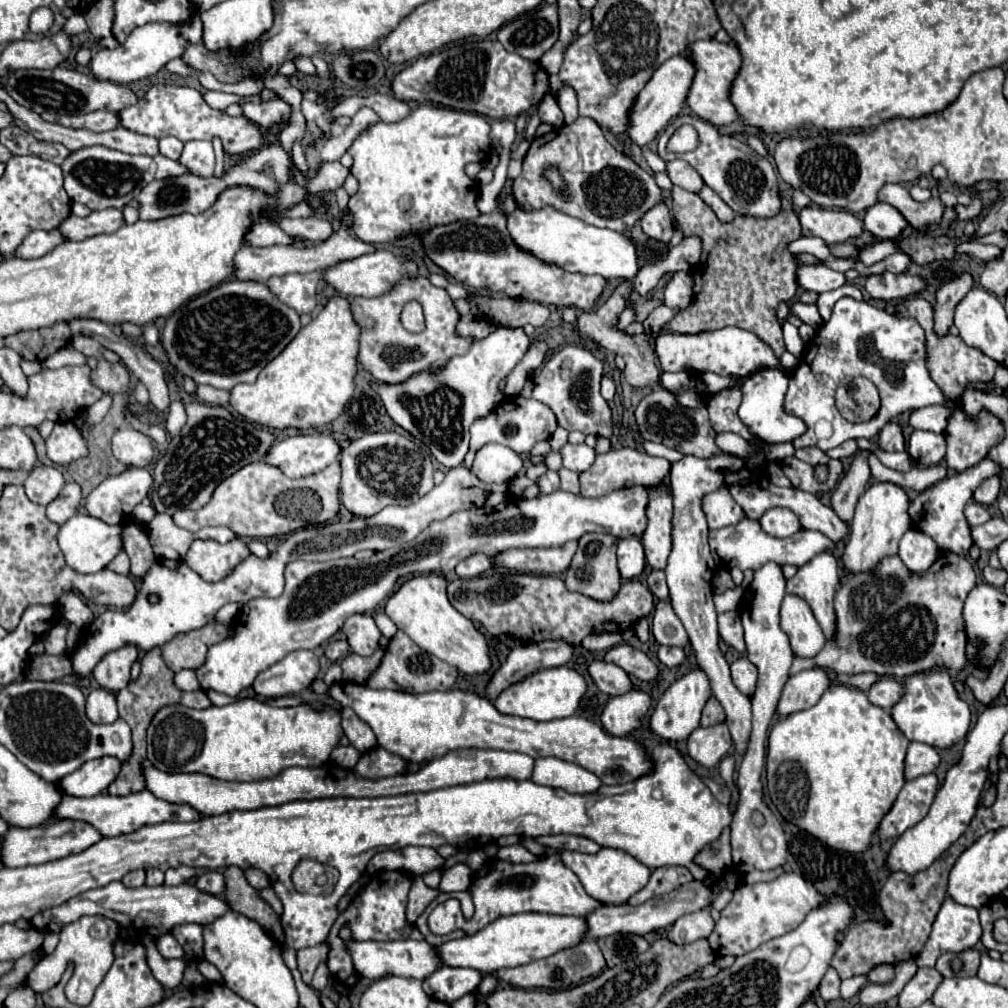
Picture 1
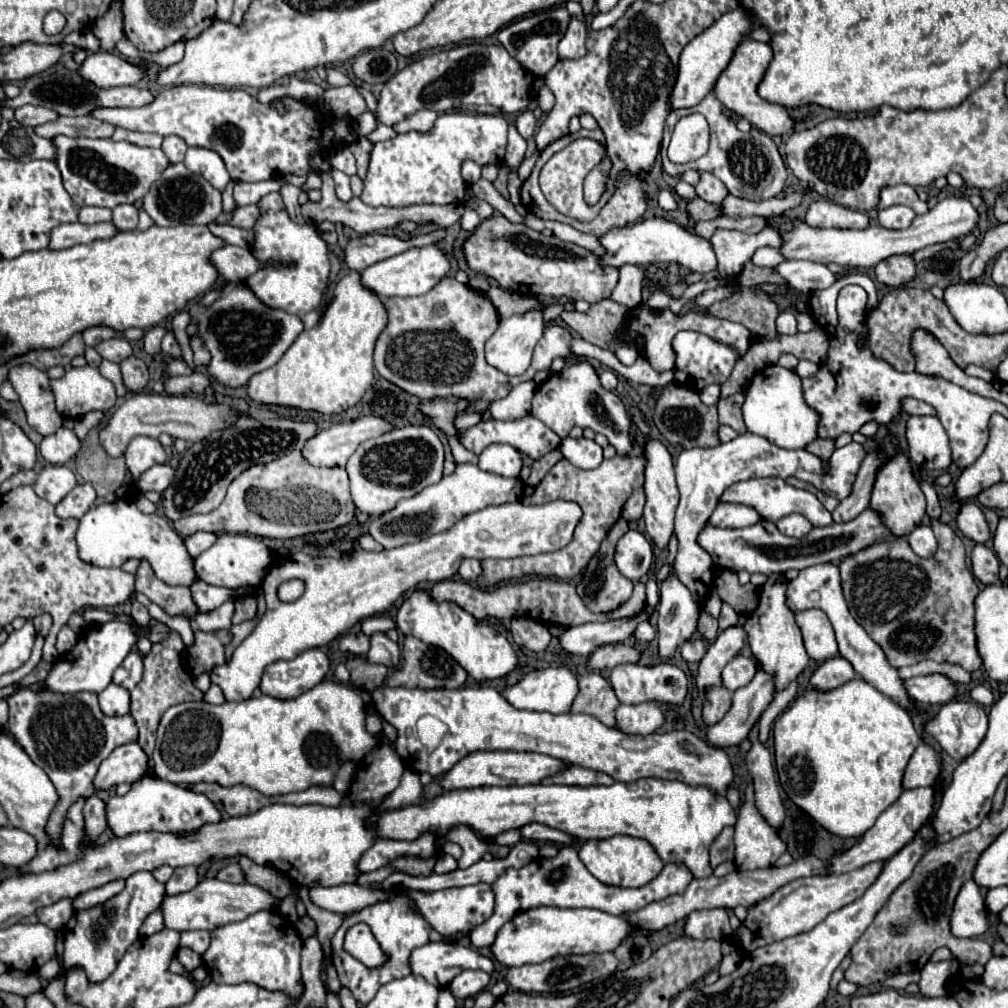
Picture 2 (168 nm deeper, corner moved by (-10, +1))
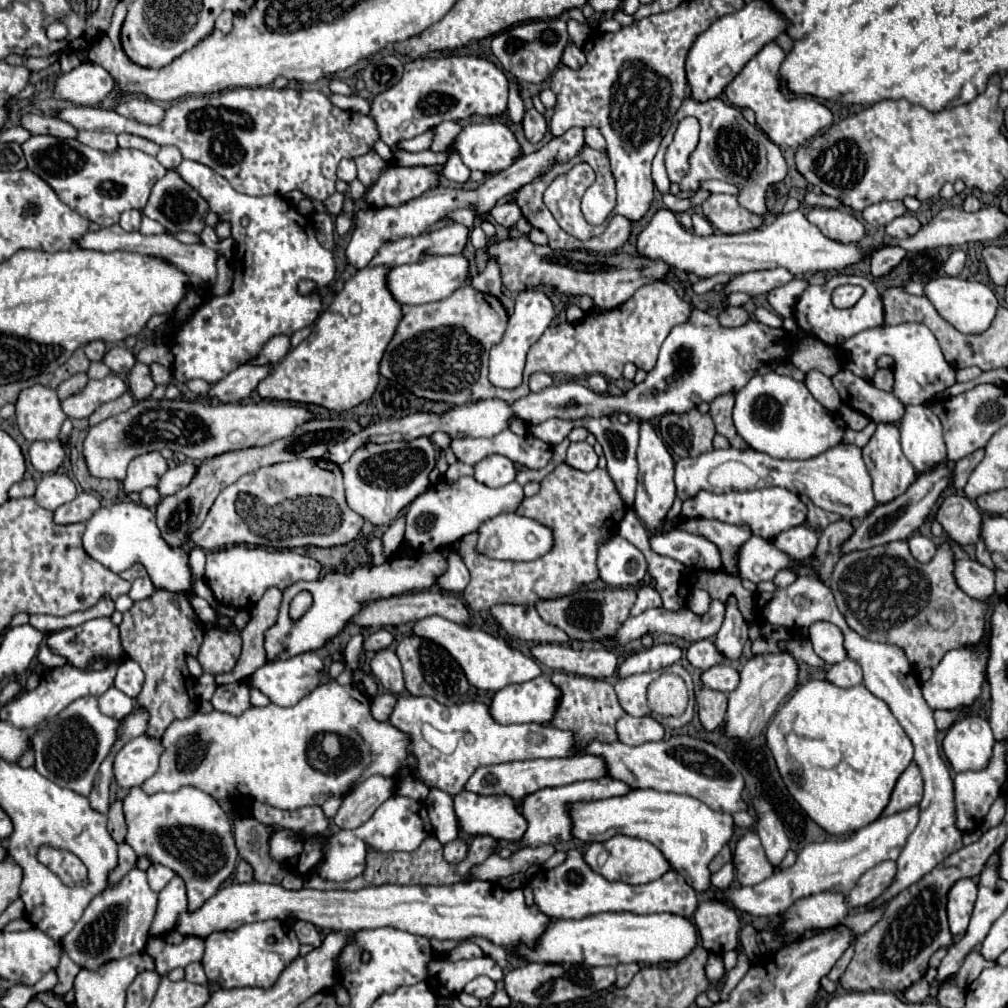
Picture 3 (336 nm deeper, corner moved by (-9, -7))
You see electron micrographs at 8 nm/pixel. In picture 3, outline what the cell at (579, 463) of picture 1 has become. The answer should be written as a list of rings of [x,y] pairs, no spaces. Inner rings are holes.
[[[572,442],[570,448],[568,448],[566,464],[570,464],[576,470],[590,472],[598,466],[598,456],[588,442]]]

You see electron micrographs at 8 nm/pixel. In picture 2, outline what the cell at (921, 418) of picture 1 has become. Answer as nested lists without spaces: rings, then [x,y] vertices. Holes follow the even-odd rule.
[[[907,398],[907,402],[903,402],[903,412],[905,414],[911,414],[911,416],[935,416],[935,408],[921,402],[921,400],[913,400],[913,398]]]

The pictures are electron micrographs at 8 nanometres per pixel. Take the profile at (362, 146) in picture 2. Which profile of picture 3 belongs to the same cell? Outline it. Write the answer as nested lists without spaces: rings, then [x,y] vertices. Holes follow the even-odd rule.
[[[370,152],[362,158],[356,160],[356,166],[358,166],[358,180],[370,188],[370,184],[373,184],[380,176],[382,170],[387,166],[388,162],[384,162],[376,152]]]

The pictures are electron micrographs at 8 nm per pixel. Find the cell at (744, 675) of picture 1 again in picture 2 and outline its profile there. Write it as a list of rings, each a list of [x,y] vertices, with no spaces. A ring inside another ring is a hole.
[[[739,654],[725,666],[723,684],[729,690],[739,690],[747,686],[755,674],[757,674],[757,662],[753,658],[745,658]]]

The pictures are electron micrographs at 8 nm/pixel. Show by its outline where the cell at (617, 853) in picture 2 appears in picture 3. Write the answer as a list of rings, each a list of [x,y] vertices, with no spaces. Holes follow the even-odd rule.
[[[624,834],[612,836],[610,840],[604,840],[604,842],[594,842],[588,848],[588,852],[584,854],[584,858],[604,878],[622,880],[622,882],[630,882],[630,884],[646,884],[646,882],[652,882],[652,880],[660,878],[662,874],[666,874],[670,870],[668,860],[664,858],[664,854],[654,844],[650,844],[648,840],[624,836]],[[600,852],[608,852],[608,860],[604,862],[604,866],[598,866],[598,862],[596,862],[596,858],[598,858]]]

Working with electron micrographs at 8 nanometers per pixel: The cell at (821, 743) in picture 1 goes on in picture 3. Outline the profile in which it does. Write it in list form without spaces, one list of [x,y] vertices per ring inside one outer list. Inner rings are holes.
[[[808,680],[800,686],[768,724],[766,742],[788,792],[830,834],[850,834],[878,820],[888,806],[896,780],[914,756],[910,738],[884,700],[876,698],[864,684],[840,688],[828,680]]]

